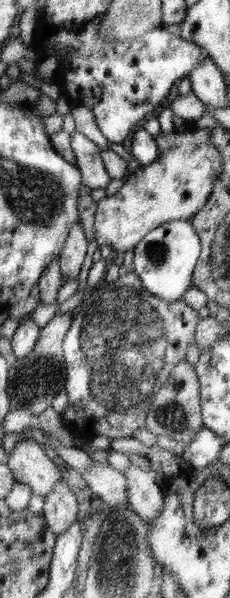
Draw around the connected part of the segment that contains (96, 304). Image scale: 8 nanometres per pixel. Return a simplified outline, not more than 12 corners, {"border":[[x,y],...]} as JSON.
{"border":[[132,270],[87,290],[63,341],[65,430],[145,428],[198,314]]}

